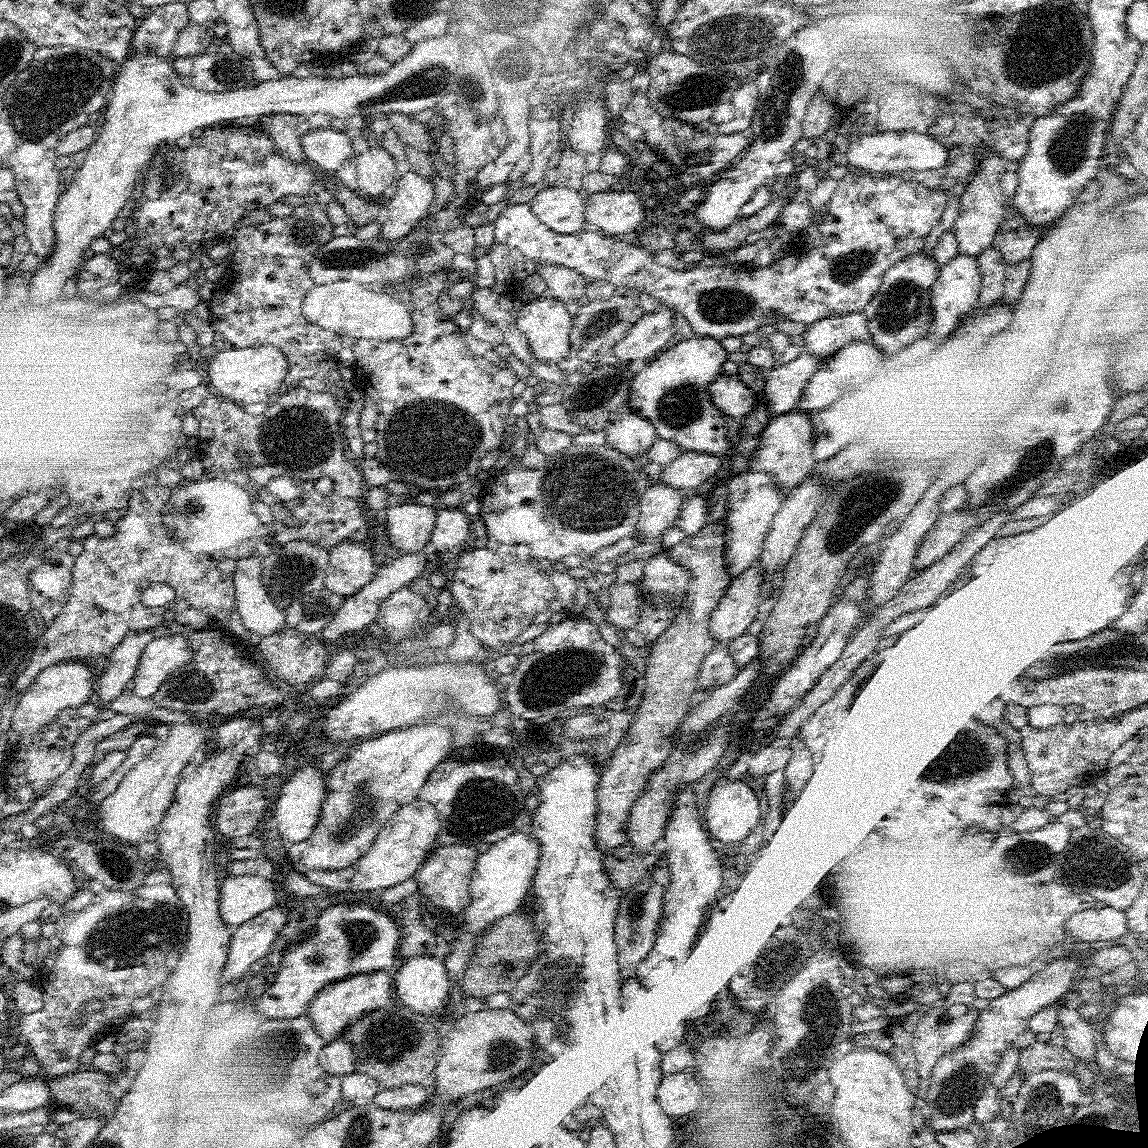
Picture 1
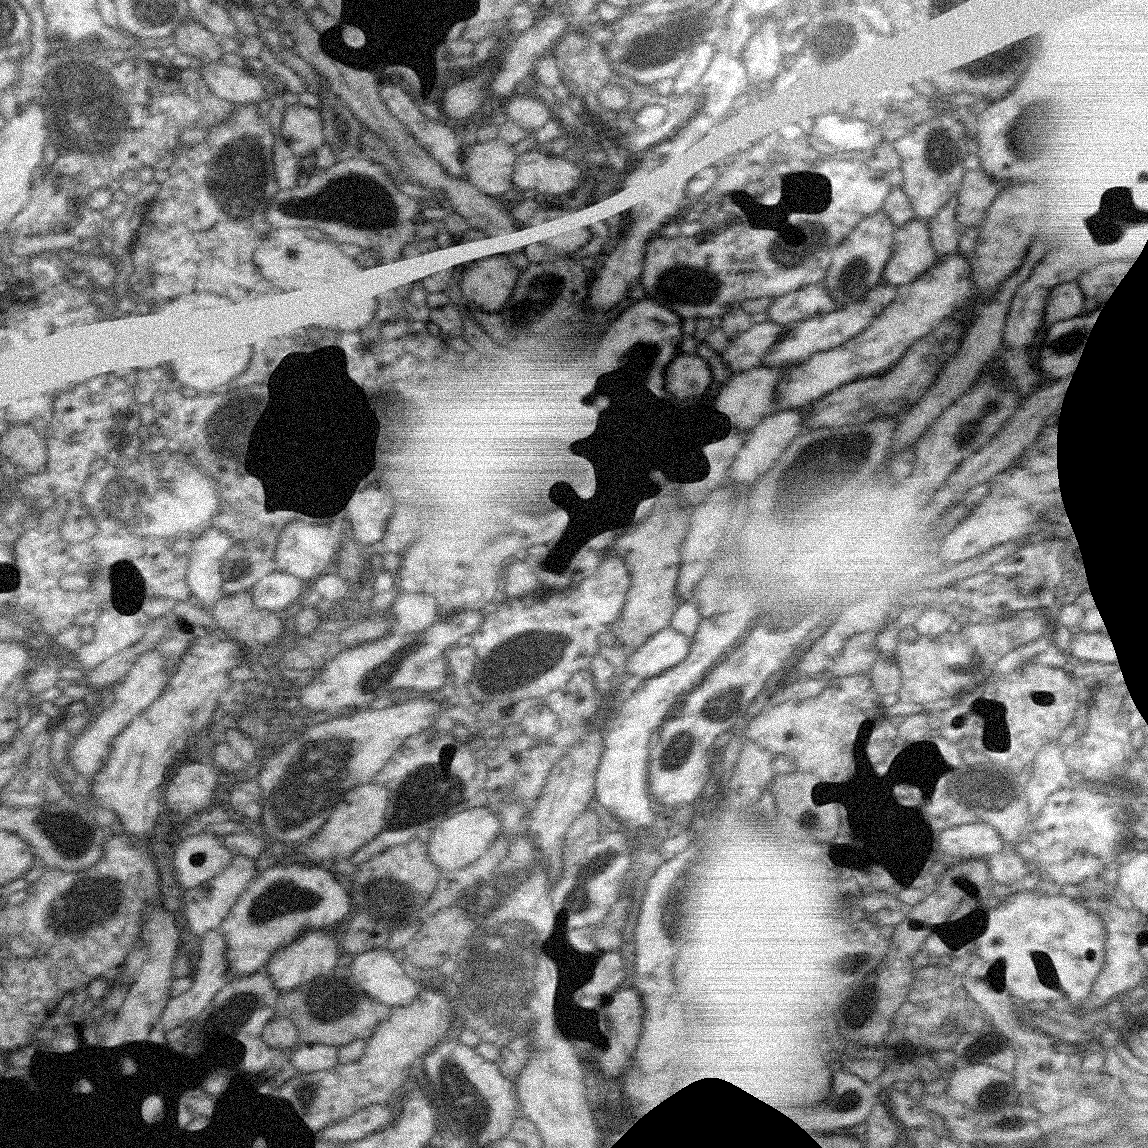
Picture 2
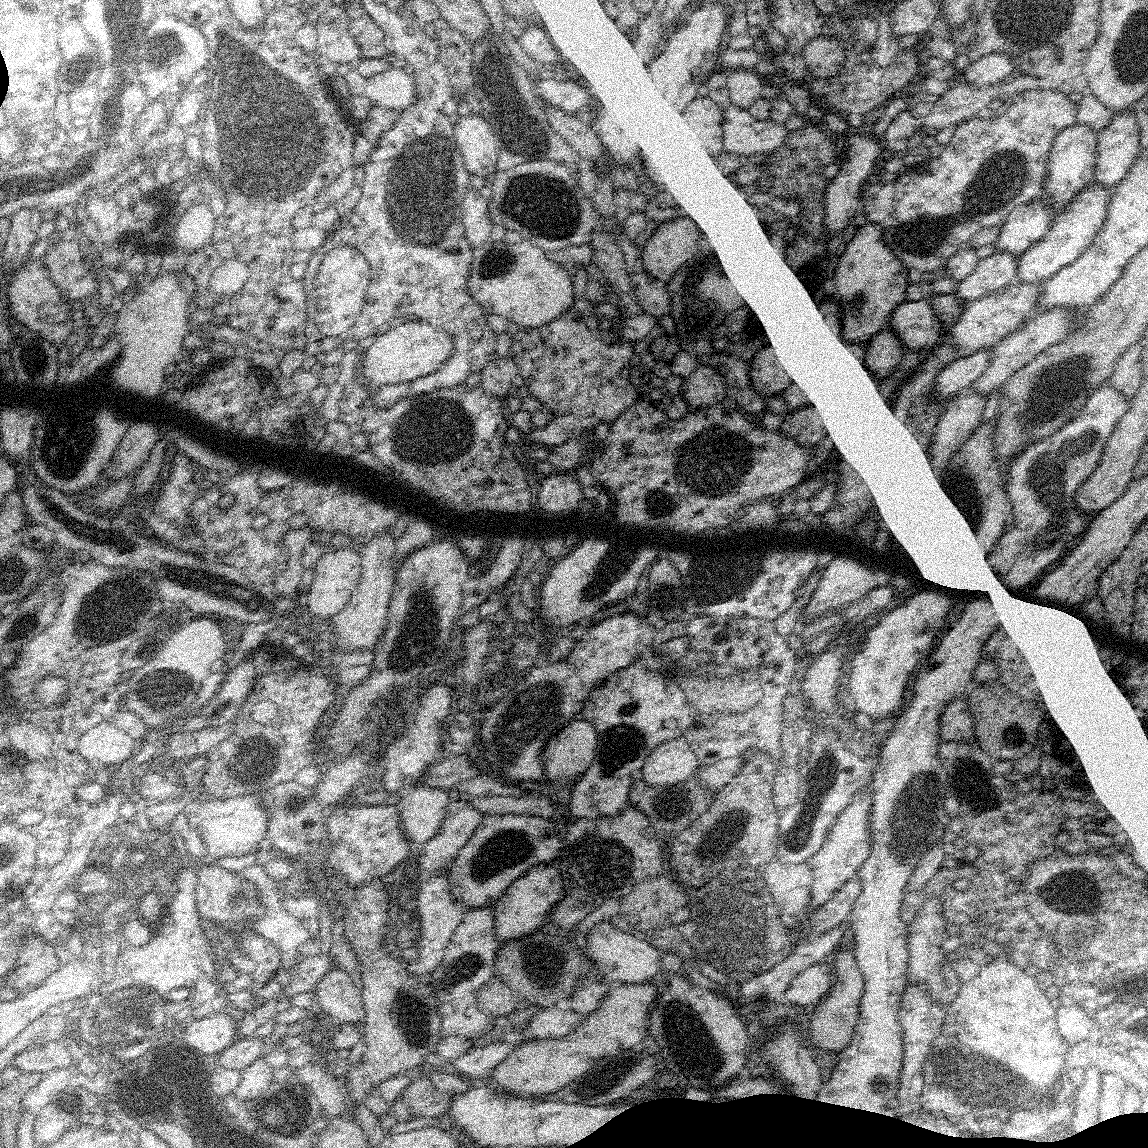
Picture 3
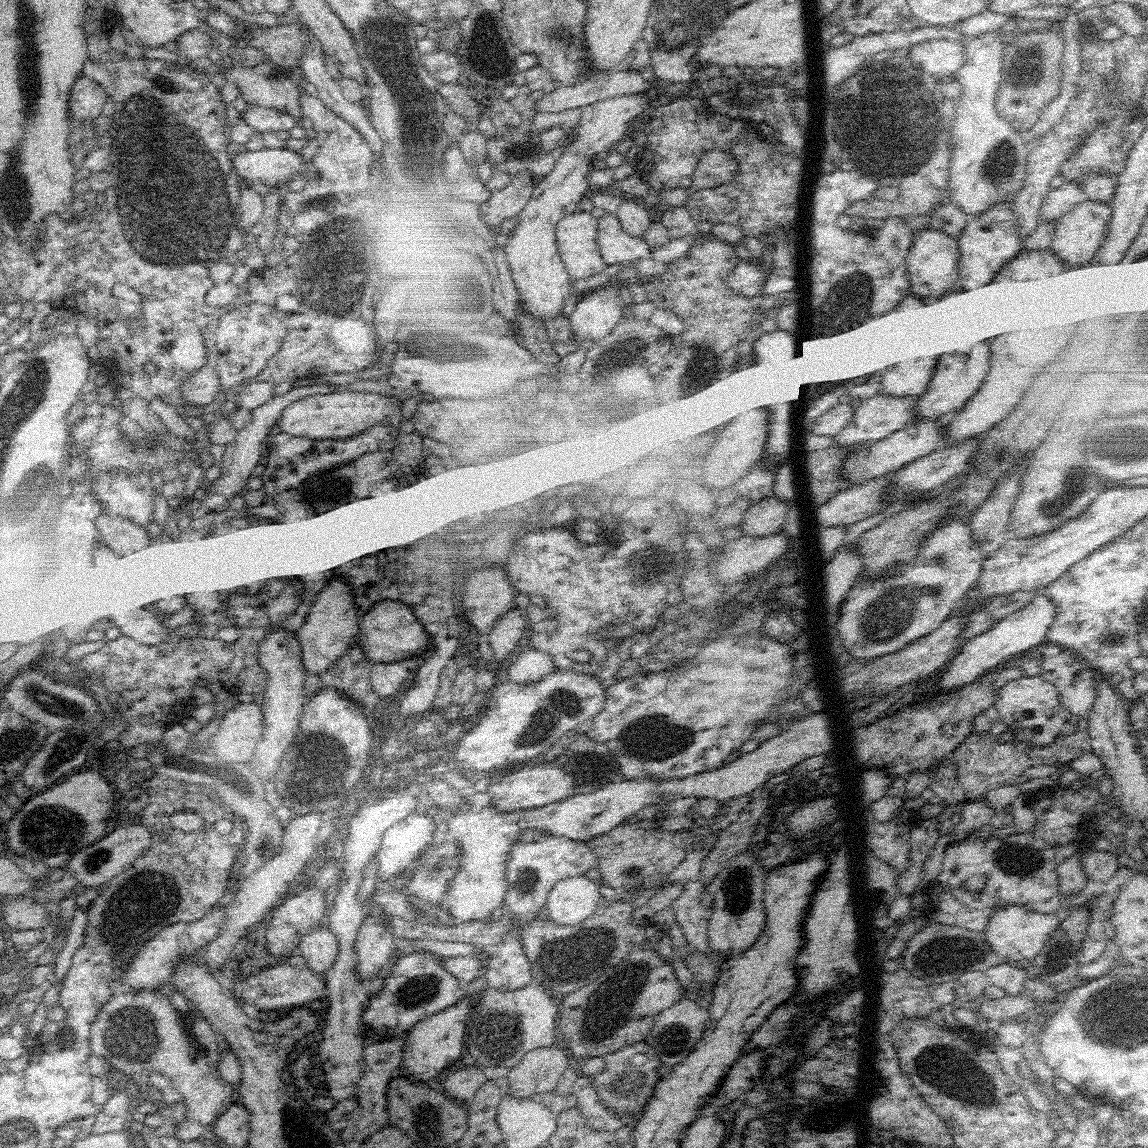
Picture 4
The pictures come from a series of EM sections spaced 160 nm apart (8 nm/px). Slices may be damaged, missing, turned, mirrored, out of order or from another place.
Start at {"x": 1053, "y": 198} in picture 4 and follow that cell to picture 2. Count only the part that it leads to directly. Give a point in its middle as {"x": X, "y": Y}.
{"x": 977, "y": 192}

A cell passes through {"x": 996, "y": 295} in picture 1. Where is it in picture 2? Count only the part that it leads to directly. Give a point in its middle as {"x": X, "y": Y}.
{"x": 944, "y": 232}

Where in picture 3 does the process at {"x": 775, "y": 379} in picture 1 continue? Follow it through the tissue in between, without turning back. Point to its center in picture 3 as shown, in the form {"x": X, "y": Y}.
{"x": 993, "y": 273}

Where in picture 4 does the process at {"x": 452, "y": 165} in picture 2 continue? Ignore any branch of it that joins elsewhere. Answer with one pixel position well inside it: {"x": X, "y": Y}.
{"x": 462, "y": 182}

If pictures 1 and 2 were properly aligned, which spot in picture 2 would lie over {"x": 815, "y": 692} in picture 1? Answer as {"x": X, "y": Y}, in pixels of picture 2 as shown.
{"x": 769, "y": 678}

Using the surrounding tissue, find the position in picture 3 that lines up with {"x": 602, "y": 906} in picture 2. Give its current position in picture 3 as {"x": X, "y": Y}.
{"x": 815, "y": 850}

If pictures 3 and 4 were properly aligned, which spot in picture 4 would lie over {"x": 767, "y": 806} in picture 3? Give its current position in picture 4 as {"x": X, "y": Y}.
{"x": 668, "y": 960}

